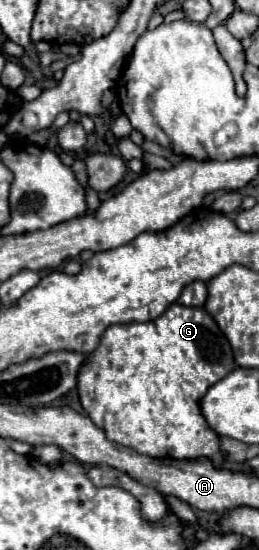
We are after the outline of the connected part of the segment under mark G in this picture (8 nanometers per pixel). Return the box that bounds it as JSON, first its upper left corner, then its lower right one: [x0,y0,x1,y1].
[78,303,234,461]

